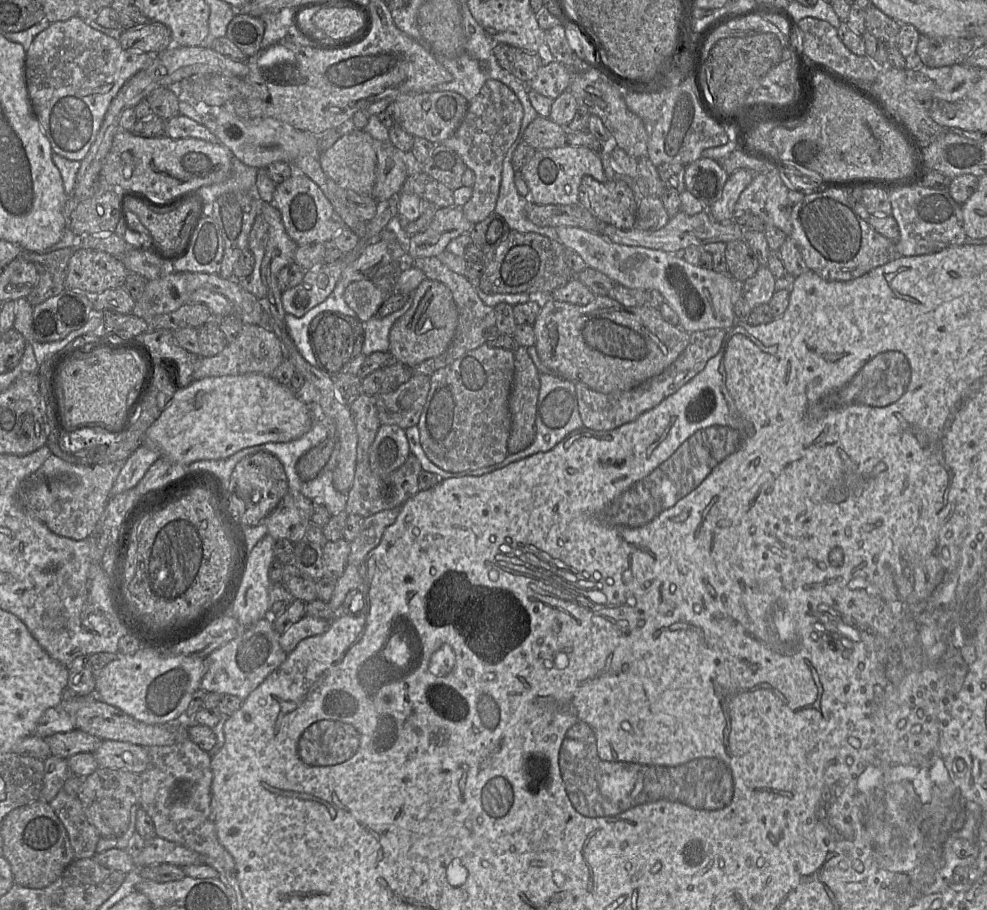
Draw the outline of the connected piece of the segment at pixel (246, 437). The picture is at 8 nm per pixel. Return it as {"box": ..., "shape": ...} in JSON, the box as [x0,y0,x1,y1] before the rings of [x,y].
{"box":[143,373,314,465],"shape":[[[247,373],[244,375],[227,375],[219,377],[206,377],[200,380],[194,380],[187,387],[176,388],[176,392],[171,402],[166,406],[160,417],[150,426],[147,430],[143,444],[150,449],[157,449],[160,451],[161,455],[172,462],[179,463],[182,465],[190,465],[193,462],[200,460],[218,460],[225,459],[238,451],[248,448],[251,446],[256,446],[260,444],[265,444],[269,442],[289,442],[300,438],[303,436],[311,427],[314,420],[314,409],[310,405],[306,405],[301,402],[289,386],[280,384],[272,376],[265,376],[263,374],[257,373]]]}

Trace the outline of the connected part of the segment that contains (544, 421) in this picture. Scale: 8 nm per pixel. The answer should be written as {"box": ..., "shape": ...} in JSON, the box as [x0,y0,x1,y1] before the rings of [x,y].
{"box":[405,373,583,479],"shape":[[[540,373],[540,392],[537,403],[537,416],[536,416],[536,436],[533,443],[526,449],[517,452],[515,454],[509,454],[504,461],[487,466],[484,468],[479,468],[475,470],[465,470],[461,472],[448,472],[445,471],[434,463],[432,463],[425,455],[423,448],[420,443],[420,432],[417,425],[405,429],[407,436],[409,448],[411,454],[413,454],[419,460],[423,470],[437,474],[441,479],[449,478],[460,478],[465,476],[481,476],[493,472],[495,470],[501,469],[513,462],[527,458],[533,454],[539,452],[547,452],[553,449],[560,441],[567,437],[570,433],[582,429],[583,423],[580,417],[580,412],[578,409],[578,401],[576,394],[575,383],[562,379],[558,376],[549,373]]]}

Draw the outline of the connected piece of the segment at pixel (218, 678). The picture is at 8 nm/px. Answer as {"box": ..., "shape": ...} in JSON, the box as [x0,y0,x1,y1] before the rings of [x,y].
{"box":[200,616,288,701],"shape":[[[271,616],[247,627],[238,637],[215,649],[206,657],[206,673],[201,680],[200,689],[220,695],[231,694],[242,701],[245,700],[286,660],[288,654],[280,646],[280,636],[273,627]]]}

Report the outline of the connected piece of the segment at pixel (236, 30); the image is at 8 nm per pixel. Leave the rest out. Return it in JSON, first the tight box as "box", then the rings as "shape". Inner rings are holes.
{"box":[225,13,264,57],"shape":[[[236,13],[227,26],[225,37],[247,57],[253,57],[261,50],[264,31],[261,18]]]}

